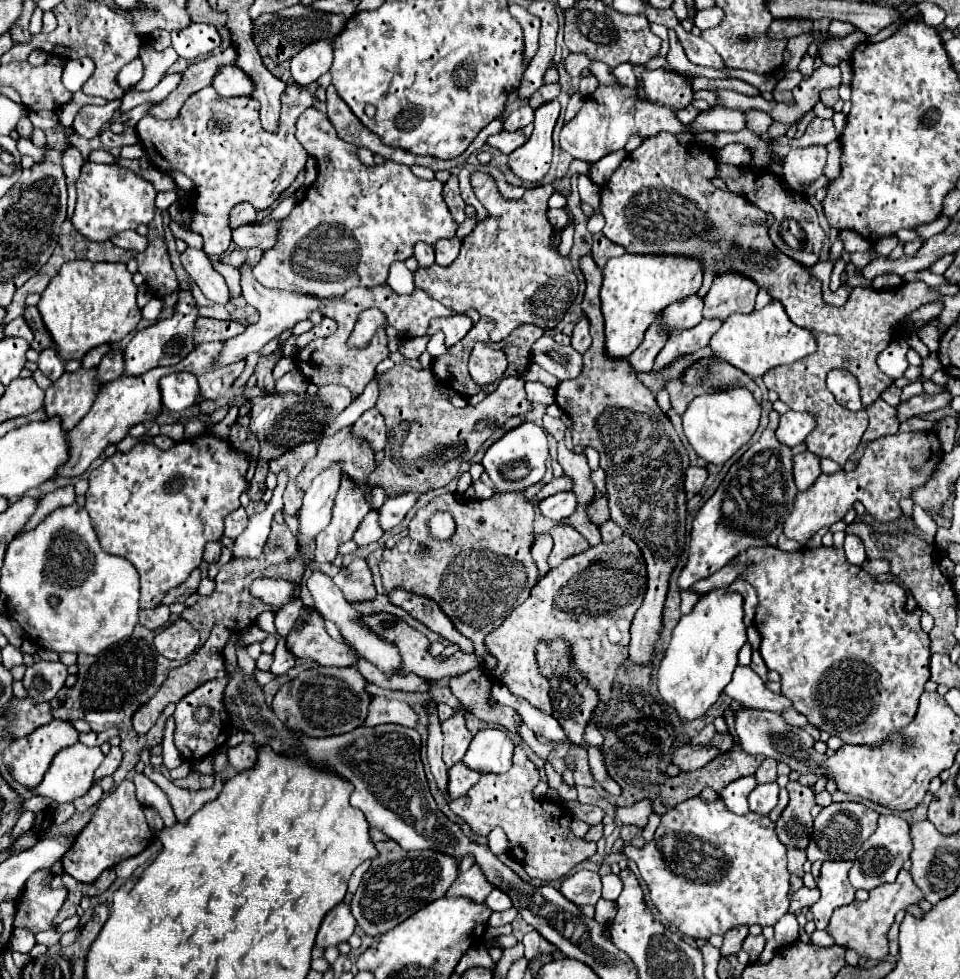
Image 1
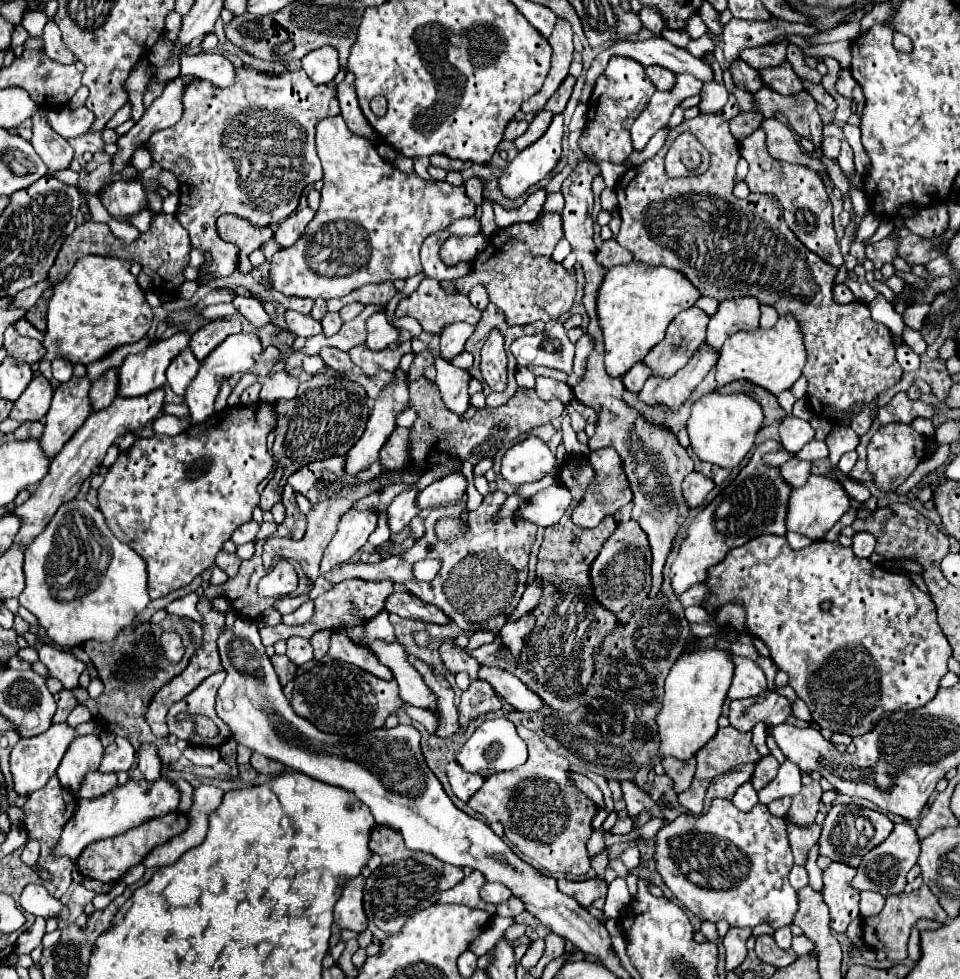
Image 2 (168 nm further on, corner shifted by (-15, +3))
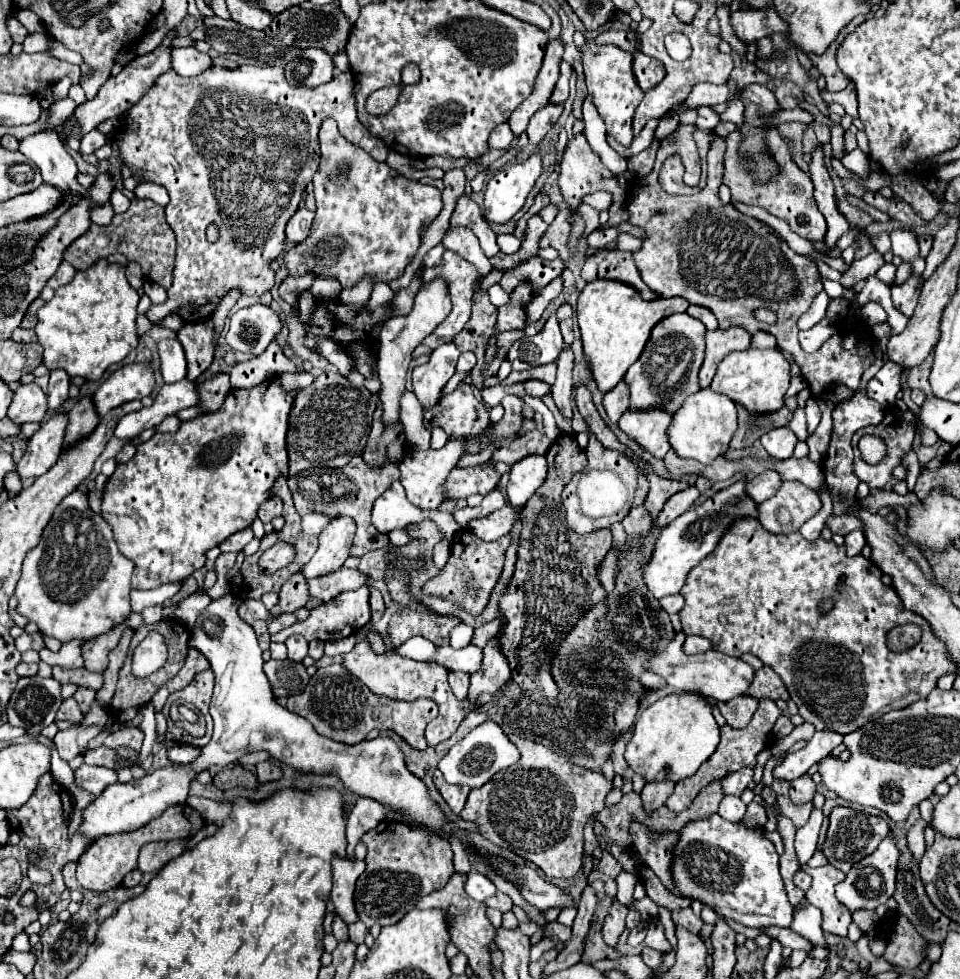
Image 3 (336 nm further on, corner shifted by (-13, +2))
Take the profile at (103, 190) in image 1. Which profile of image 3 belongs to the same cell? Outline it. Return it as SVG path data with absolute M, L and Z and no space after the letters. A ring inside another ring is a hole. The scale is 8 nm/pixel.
M114 189L112 197L110 197L110 203L112 203L112 207L114 207L116 213L124 213L130 207L130 199L120 189Z

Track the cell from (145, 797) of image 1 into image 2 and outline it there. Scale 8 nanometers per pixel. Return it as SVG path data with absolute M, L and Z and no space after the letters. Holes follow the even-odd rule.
M140 744L138 748L138 768L144 774L148 782L154 782L160 778L160 758L158 758L158 748L156 744Z

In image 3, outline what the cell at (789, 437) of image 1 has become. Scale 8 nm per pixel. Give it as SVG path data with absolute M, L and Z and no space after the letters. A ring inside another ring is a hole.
M778 427L778 429L772 429L766 435L762 435L760 441L774 459L788 459L788 457L792 457L798 437L794 435L794 431L790 427Z

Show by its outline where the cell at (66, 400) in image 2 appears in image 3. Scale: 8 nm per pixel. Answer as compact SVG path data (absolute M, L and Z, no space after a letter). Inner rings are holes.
M52 413L52 417L40 425L40 431L28 439L28 449L24 457L18 461L18 475L26 477L40 477L44 475L56 461L64 443L68 417L66 413Z

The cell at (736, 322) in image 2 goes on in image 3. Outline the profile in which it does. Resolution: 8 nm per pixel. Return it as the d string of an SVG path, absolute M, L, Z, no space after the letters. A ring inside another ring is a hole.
M728 327L728 329L712 329L706 331L706 357L700 369L700 387L708 387L718 363L730 351L744 351L750 347L750 333L742 327Z

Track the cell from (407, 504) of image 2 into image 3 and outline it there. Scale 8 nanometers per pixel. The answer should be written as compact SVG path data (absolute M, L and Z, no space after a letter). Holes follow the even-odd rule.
M454 439L450 443L446 443L442 449L434 451L412 451L410 455L406 455L406 459L400 463L400 481L406 489L406 497L412 505L416 505L418 509L436 509L442 501L444 501L444 491L442 491L442 483L448 477L450 469L456 467L458 459L464 455L464 447L462 447L462 439Z

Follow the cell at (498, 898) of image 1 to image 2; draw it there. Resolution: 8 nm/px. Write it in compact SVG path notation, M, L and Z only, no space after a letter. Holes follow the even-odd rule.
M486 882L486 884L484 884L484 888L480 890L480 898L482 898L484 902L492 902L492 904L506 902L510 896L512 896L512 892L508 892L508 888L504 888L502 884Z

